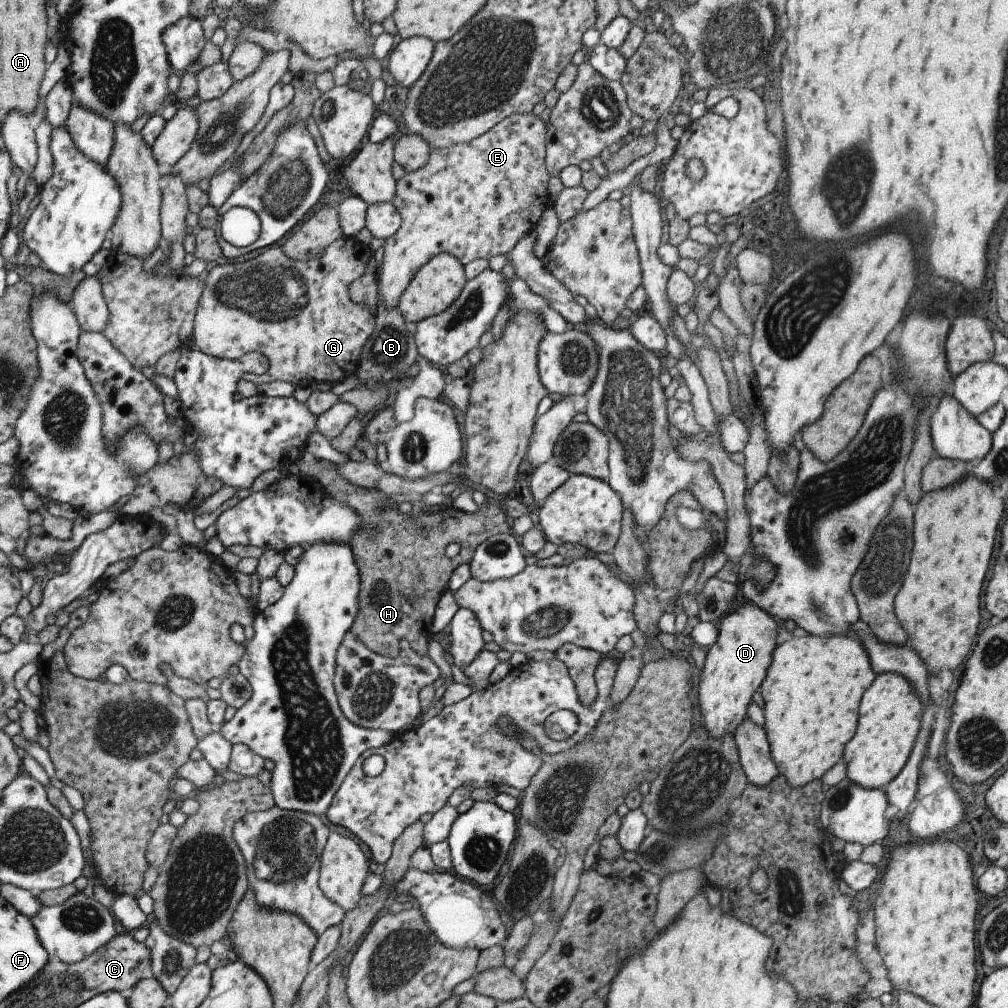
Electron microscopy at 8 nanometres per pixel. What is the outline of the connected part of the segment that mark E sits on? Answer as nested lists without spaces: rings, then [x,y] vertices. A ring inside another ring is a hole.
[[[532,112],[509,114],[471,142],[459,142],[445,148],[428,146],[427,162],[417,170],[404,173],[395,182],[391,204],[399,213],[399,228],[384,239],[381,264],[373,278],[377,295],[385,308],[396,308],[401,292],[411,277],[436,254],[452,254],[461,266],[472,260],[488,260],[497,254],[506,255],[517,240],[532,231],[540,214],[549,206],[545,168],[545,118]]]

